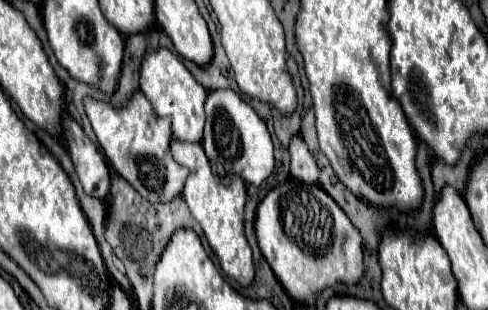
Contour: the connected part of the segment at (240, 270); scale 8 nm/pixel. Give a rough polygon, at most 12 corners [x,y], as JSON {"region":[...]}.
{"region":[[171,139],[183,199],[221,269],[253,281],[245,181],[217,177],[201,143]]}

